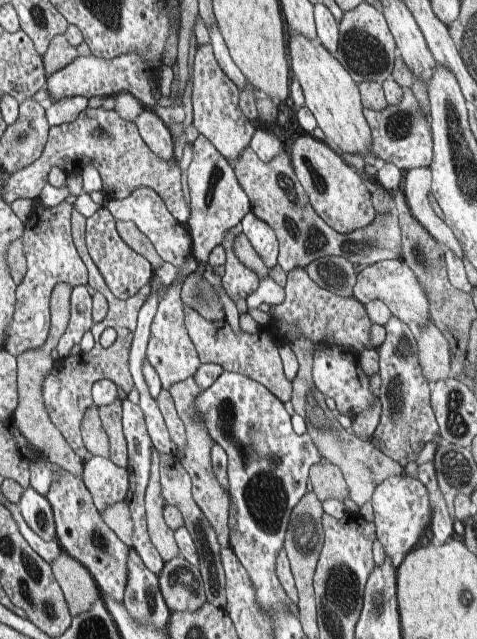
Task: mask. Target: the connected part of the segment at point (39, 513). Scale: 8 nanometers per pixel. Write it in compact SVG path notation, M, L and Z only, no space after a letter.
M31 486L24 488L20 502L16 504L24 522L44 541L56 539L55 522L50 503Z

